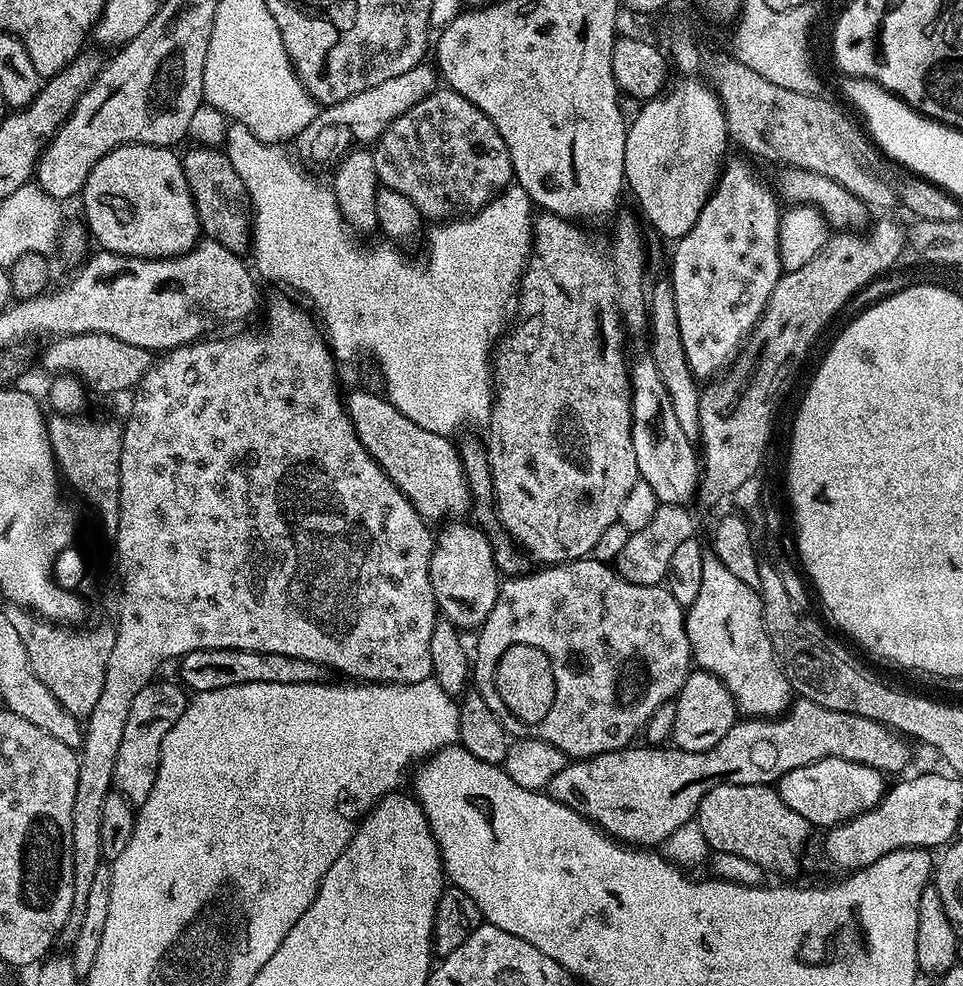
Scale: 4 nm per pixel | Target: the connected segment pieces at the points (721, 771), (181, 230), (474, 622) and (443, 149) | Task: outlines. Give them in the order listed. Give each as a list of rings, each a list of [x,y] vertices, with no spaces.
[[[796,698],[793,699],[787,712],[775,718],[741,719],[730,730],[730,734],[726,734],[726,738],[722,738],[722,742],[718,742],[718,746],[710,746],[710,750],[687,752],[675,746],[643,746],[644,748],[629,746],[627,748],[620,748],[617,752],[607,752],[606,754],[591,756],[589,760],[572,760],[560,773],[554,774],[554,778],[548,783],[546,792],[547,795],[553,796],[558,802],[570,806],[570,810],[582,814],[587,820],[592,821],[593,824],[597,824],[603,832],[608,833],[612,839],[620,841],[621,844],[629,846],[660,846],[663,845],[665,840],[670,838],[676,830],[695,817],[698,806],[702,802],[702,798],[714,786],[718,786],[719,784],[767,784],[772,786],[780,781],[786,774],[790,774],[790,770],[794,770],[798,766],[813,764],[814,762],[826,758],[842,758],[850,762],[858,762],[862,766],[870,766],[874,770],[885,774],[900,772],[912,760],[912,752],[908,749],[907,743],[909,744],[909,741],[905,739],[901,733],[893,732],[892,729],[887,728],[884,724],[874,722],[870,718],[862,718],[858,714],[846,714],[842,710],[826,710],[826,706],[818,706],[818,702],[810,702],[803,698]]]
[[[122,144],[90,170],[82,193],[83,223],[103,251],[161,260],[164,256],[181,256],[201,239],[184,162],[174,153],[172,148],[149,144]]]
[[[448,522],[435,537],[430,558],[430,582],[434,590],[436,607],[443,619],[449,620],[457,630],[479,629],[486,622],[490,610],[500,593],[502,573],[496,567],[489,533],[475,523]]]
[[[447,86],[437,87],[435,92],[410,106],[406,114],[394,118],[394,122],[390,122],[390,126],[386,126],[386,130],[374,141],[371,154],[381,185],[398,190],[398,194],[406,194],[406,198],[418,206],[420,215],[432,222],[447,222],[479,212],[514,180],[510,150],[506,142],[502,142],[498,126],[494,126],[494,122],[490,122],[490,118],[486,118],[474,102],[462,98],[462,94],[453,92]]]

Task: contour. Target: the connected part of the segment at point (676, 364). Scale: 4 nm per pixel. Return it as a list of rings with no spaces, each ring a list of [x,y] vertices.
[[[664,278],[656,285],[651,285],[646,296],[646,317],[648,328],[652,331],[652,348],[650,354],[658,366],[658,374],[662,374],[662,382],[666,382],[666,394],[670,394],[670,406],[674,406],[674,415],[682,425],[686,438],[699,441],[700,438],[700,394],[701,387],[690,366],[686,362],[686,350],[682,350],[682,336],[678,334],[678,310],[674,306],[674,290],[671,279]]]

